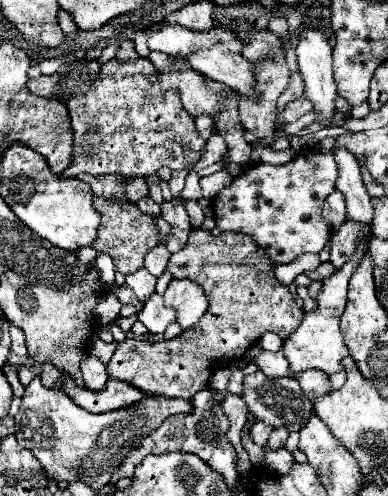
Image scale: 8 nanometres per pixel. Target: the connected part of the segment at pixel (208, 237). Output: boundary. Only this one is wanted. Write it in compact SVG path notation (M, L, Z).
M191 230L187 246L181 252L171 254L167 270L173 274L173 278L189 278L195 284L201 284L201 288L205 290L205 296L209 300L207 312L193 328L183 330L183 334L179 338L173 338L167 342L157 342L157 344L149 344L139 338L127 338L127 340L119 342L117 350L113 352L113 356L107 364L109 376L131 384L145 394L163 394L163 396L171 396L171 398L187 398L189 400L189 396L199 392L209 382L209 370L213 368L213 362L241 360L245 356L247 348L253 342L259 342L259 338L265 332L275 332L285 340L301 322L303 310L295 304L289 288L279 284L271 276L273 266L275 264L269 264L269 260L265 260L265 256L261 256L261 252L257 252L257 248L253 248L253 242L247 236L237 236L235 232L223 232L213 238L213 234L207 230Z

